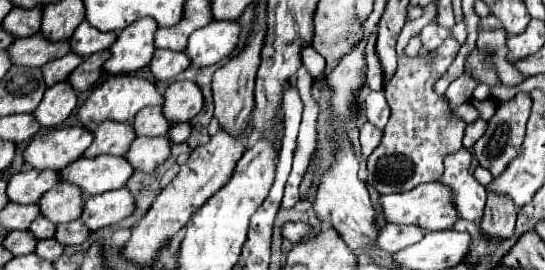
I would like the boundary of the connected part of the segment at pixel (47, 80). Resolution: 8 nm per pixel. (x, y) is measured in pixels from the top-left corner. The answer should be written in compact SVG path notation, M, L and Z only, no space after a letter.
M74 52L58 58L58 60L52 60L48 64L42 66L42 78L44 78L44 84L50 88L52 84L56 82L62 82L68 78L68 74L82 62L84 58L82 56L76 56Z

